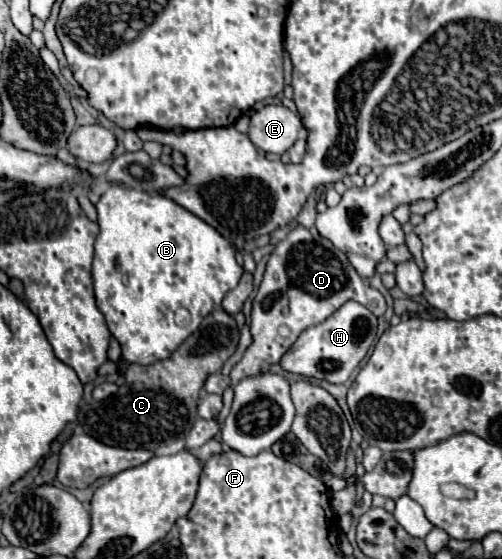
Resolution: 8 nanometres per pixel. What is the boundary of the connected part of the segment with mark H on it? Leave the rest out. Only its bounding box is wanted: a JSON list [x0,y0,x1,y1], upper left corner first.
[280,301,378,383]

